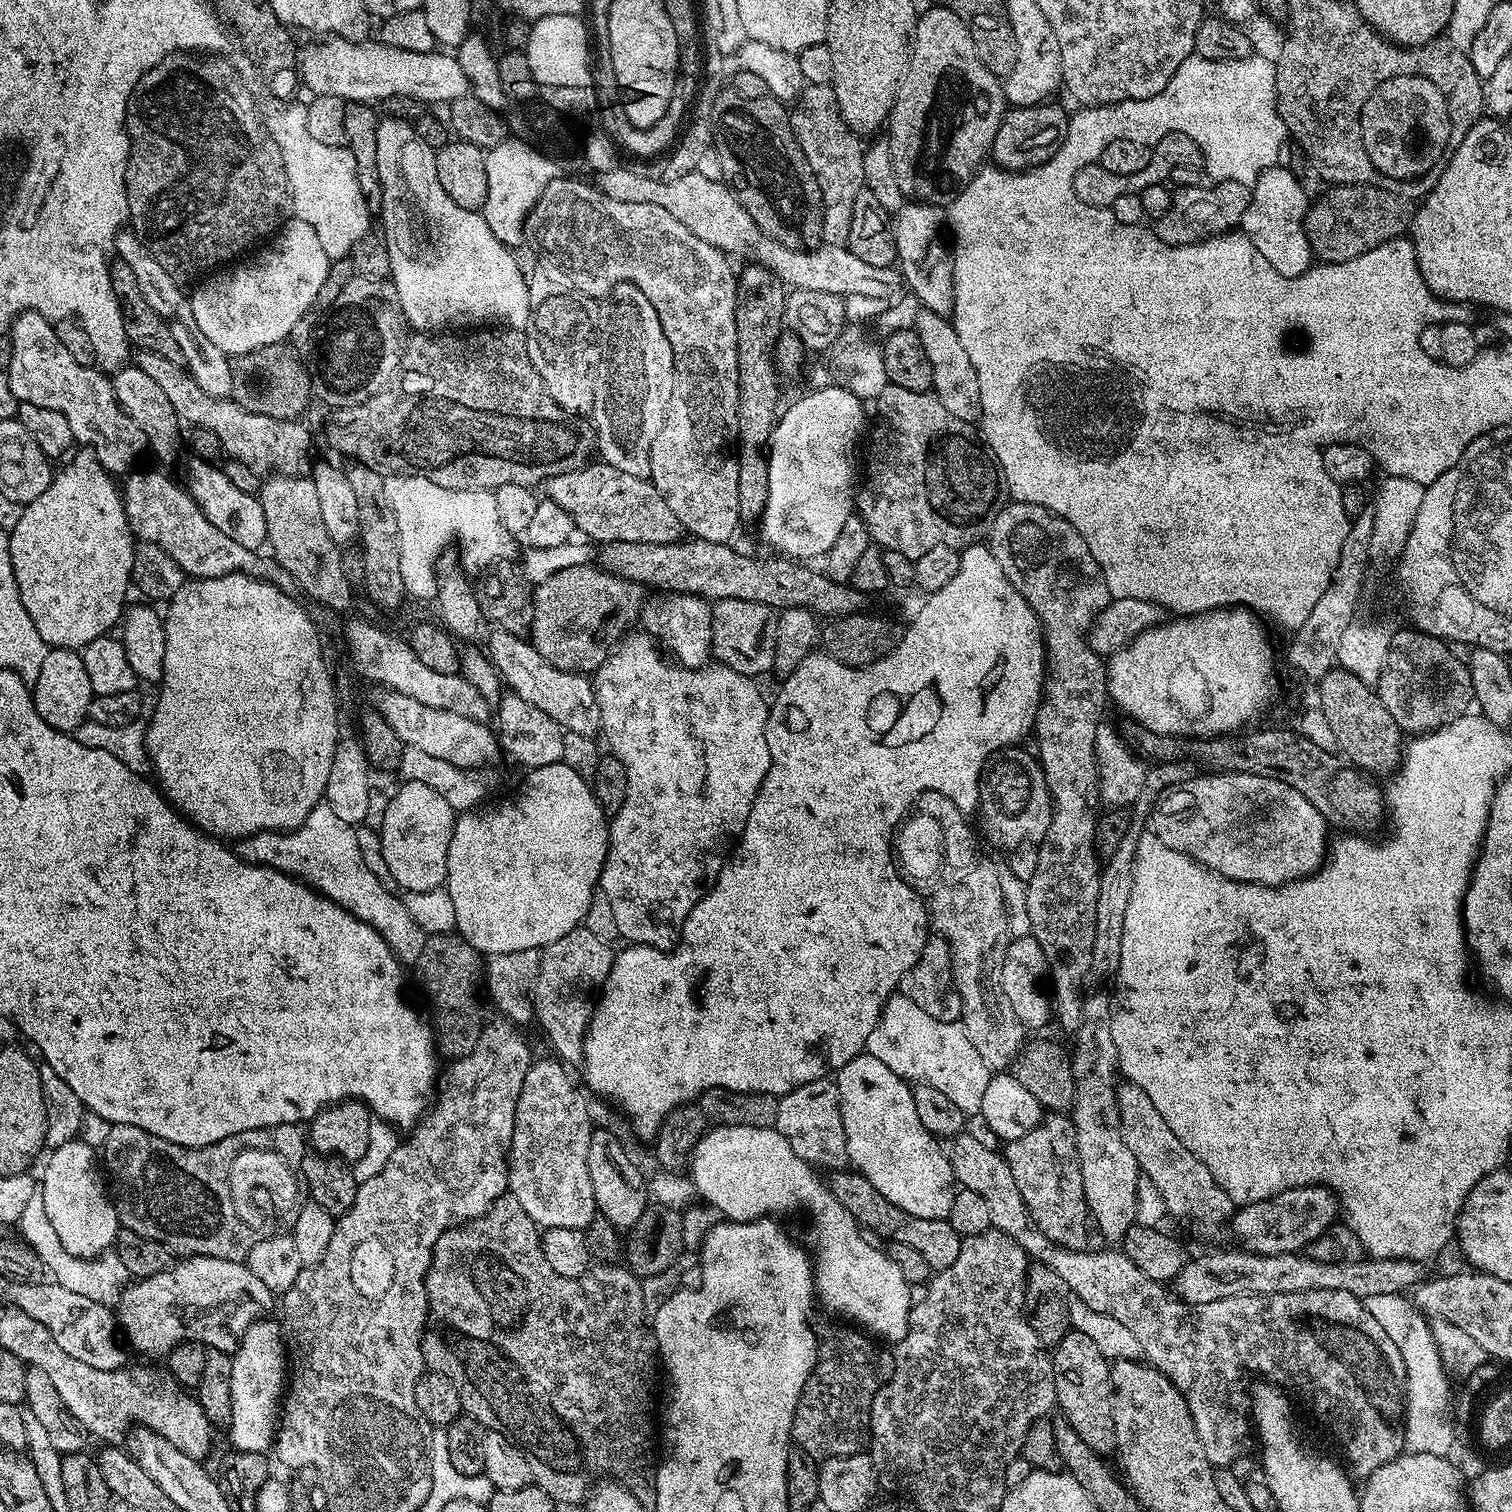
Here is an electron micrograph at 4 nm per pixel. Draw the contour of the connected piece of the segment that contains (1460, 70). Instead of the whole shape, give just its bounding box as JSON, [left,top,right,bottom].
[1395,37,1484,136]

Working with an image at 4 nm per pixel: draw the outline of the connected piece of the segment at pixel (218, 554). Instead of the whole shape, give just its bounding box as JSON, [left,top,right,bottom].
[122,471,297,593]

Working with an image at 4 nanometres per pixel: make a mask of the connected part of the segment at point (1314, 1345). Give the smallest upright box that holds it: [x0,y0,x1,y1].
[946,1135,1406,1478]

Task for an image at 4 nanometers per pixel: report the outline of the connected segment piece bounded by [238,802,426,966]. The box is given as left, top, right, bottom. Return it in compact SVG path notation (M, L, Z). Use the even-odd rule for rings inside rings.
M327 802L317 804L314 810L310 810L306 822L290 832L259 832L241 839L238 844L238 855L248 864L262 864L311 884L317 892L321 892L326 898L345 908L347 912L354 913L362 922L374 926L384 941L390 945L392 952L405 965L415 965L418 954L422 954L422 946L426 939L422 926L418 926L418 922L410 918L403 899L395 891L386 888L379 880L377 872L370 870L363 860L362 850L359 849L356 828L342 822L342 818L338 818L338 814L330 810Z

